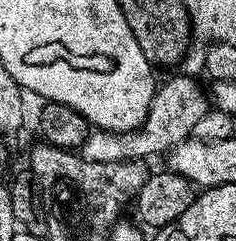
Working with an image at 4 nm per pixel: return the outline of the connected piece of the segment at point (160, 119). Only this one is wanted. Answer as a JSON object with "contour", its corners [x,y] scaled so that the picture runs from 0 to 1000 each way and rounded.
{"contour":[[[733,320],[703,353],[686,349],[648,390],[648,423],[614,510],[593,535],[542,552],[470,552],[458,544],[381,548],[377,573],[343,598],[339,639],[373,668],[415,668],[441,685],[492,689],[492,668],[525,651],[631,651],[644,635],[695,639],[763,593],[797,544],[831,539],[843,494],[894,465],[894,419],[869,407],[852,353],[818,320]]]}

